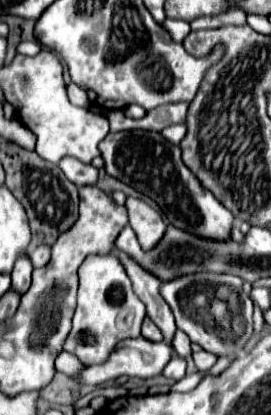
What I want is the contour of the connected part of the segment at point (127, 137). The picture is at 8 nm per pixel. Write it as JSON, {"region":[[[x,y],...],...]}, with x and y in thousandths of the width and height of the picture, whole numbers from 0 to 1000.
{"region":[[[410,318],[380,333],[365,361],[380,371],[395,419],[572,482],[616,520],[624,540],[742,573],[845,573],[852,545],[867,535],[860,516],[742,448],[742,439],[705,419],[705,410],[690,410],[690,400],[675,400],[661,352],[616,342],[587,318]]]}

